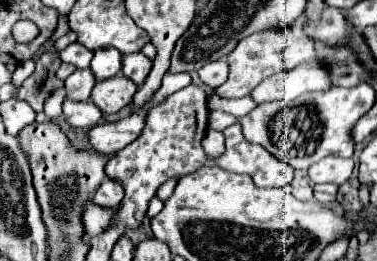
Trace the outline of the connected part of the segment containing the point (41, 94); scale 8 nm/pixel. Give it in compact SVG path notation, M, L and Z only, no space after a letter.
M56 50L52 52L44 52L38 60L36 60L36 70L30 78L24 80L24 84L18 90L18 98L26 100L36 112L42 112L46 98L64 86L64 82L56 76L56 70L60 68L62 60L58 56Z

